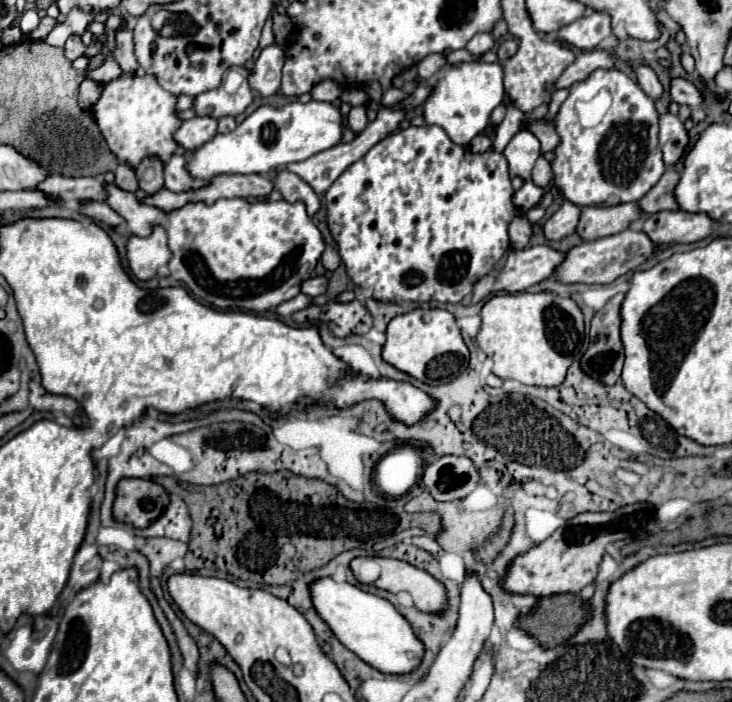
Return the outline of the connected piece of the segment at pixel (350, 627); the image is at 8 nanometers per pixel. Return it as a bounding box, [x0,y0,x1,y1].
[310,576,424,674]

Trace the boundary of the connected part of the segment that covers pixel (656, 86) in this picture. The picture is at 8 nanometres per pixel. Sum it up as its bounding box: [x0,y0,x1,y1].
[634,64,662,100]

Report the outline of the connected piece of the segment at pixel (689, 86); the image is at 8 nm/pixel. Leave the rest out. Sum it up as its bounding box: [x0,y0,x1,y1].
[670,78,702,108]

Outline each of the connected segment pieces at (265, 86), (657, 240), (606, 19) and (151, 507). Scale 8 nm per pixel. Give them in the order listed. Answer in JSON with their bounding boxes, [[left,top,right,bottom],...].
[[248,44,284,96],[642,210,716,246],[558,12,610,50],[112,478,168,528]]

